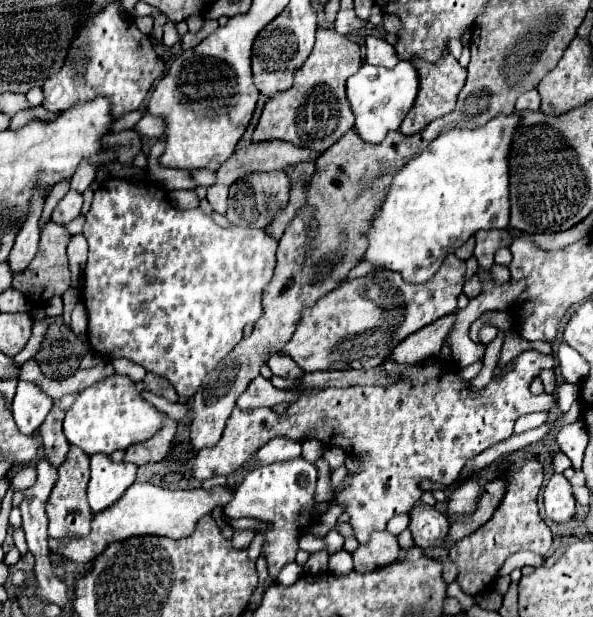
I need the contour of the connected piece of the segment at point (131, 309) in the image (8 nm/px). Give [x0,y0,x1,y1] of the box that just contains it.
[82,178,278,396]

